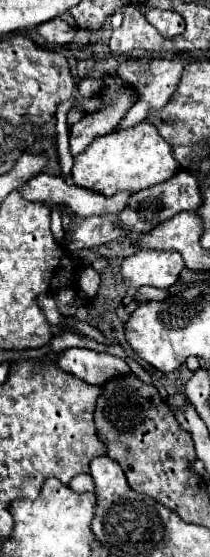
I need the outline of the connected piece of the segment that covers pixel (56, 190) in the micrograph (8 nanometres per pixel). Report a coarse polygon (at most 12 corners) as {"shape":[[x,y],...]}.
{"shape":[[45,172],[19,188],[77,216],[119,216],[133,192],[97,194]]}

